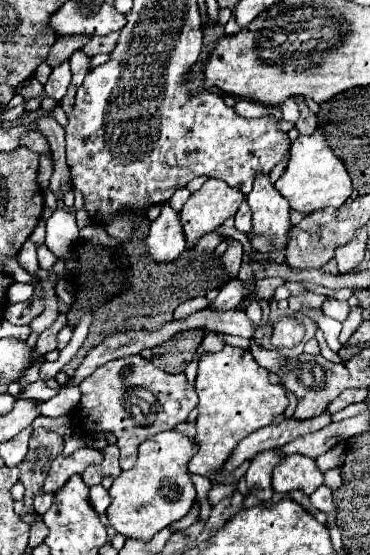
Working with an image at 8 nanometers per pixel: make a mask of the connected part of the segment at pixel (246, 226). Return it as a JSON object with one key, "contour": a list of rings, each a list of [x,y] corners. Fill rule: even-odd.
{"contour":[[[242,202],[242,206],[240,206],[240,210],[236,212],[234,220],[236,220],[236,230],[240,230],[240,232],[244,232],[244,234],[250,234],[250,232],[252,232],[252,224],[250,224],[250,208],[248,208],[246,202]]]}

